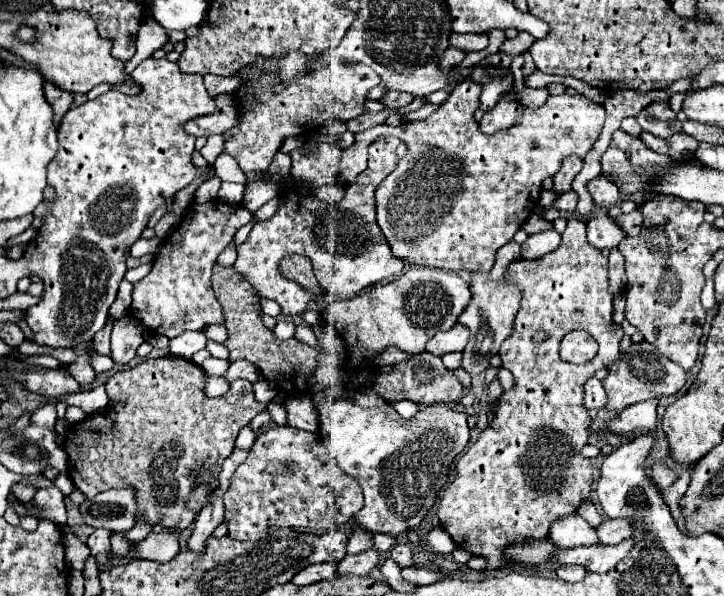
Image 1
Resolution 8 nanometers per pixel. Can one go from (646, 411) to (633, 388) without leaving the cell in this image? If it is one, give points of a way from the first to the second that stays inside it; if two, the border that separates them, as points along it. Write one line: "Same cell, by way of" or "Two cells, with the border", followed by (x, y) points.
Two cells, with the border (612, 413), (623, 411), (624, 409), (626, 409), (626, 407), (629, 407), (634, 403), (647, 401), (651, 398), (659, 398)

